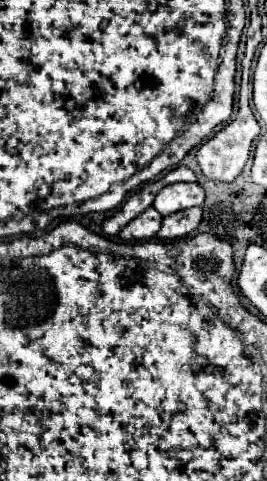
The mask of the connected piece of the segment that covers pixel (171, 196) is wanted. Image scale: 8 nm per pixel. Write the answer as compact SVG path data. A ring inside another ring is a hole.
M178 182L178 184L164 186L156 194L152 206L162 216L168 216L168 214L186 210L186 208L192 208L192 206L200 206L202 202L204 202L204 190L200 188L198 182L190 182L190 184Z

